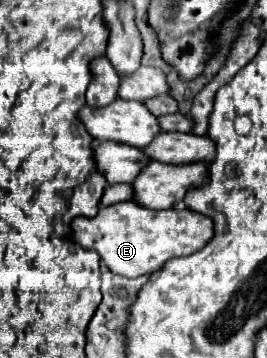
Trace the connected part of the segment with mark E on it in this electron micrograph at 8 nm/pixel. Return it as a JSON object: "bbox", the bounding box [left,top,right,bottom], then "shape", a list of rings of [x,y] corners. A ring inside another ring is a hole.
{"bbox":[72,200,214,278],"shape":[[[132,200],[102,206],[94,218],[76,218],[72,222],[72,240],[86,250],[96,250],[110,272],[126,278],[150,276],[158,272],[170,258],[190,256],[206,246],[214,236],[212,220],[188,208],[150,210],[140,208]]]}

